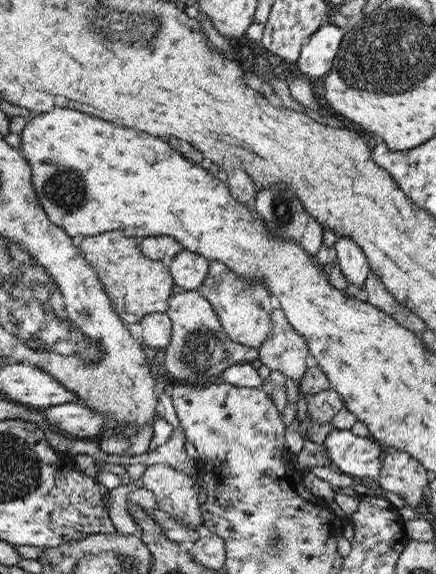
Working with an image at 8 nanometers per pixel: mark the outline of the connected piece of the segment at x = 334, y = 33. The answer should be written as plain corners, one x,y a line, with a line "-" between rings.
323,24
302,46
296,60
297,74
308,79
325,77
337,56
344,31
333,24

